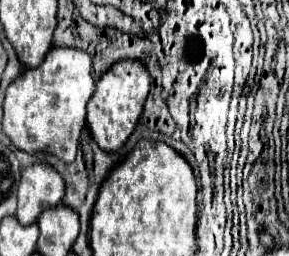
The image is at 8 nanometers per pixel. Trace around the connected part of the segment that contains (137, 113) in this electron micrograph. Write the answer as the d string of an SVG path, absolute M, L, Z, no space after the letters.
M117 61L97 81L95 93L87 103L87 127L91 127L91 135L103 151L117 151L129 139L143 113L149 85L151 77L141 61Z

